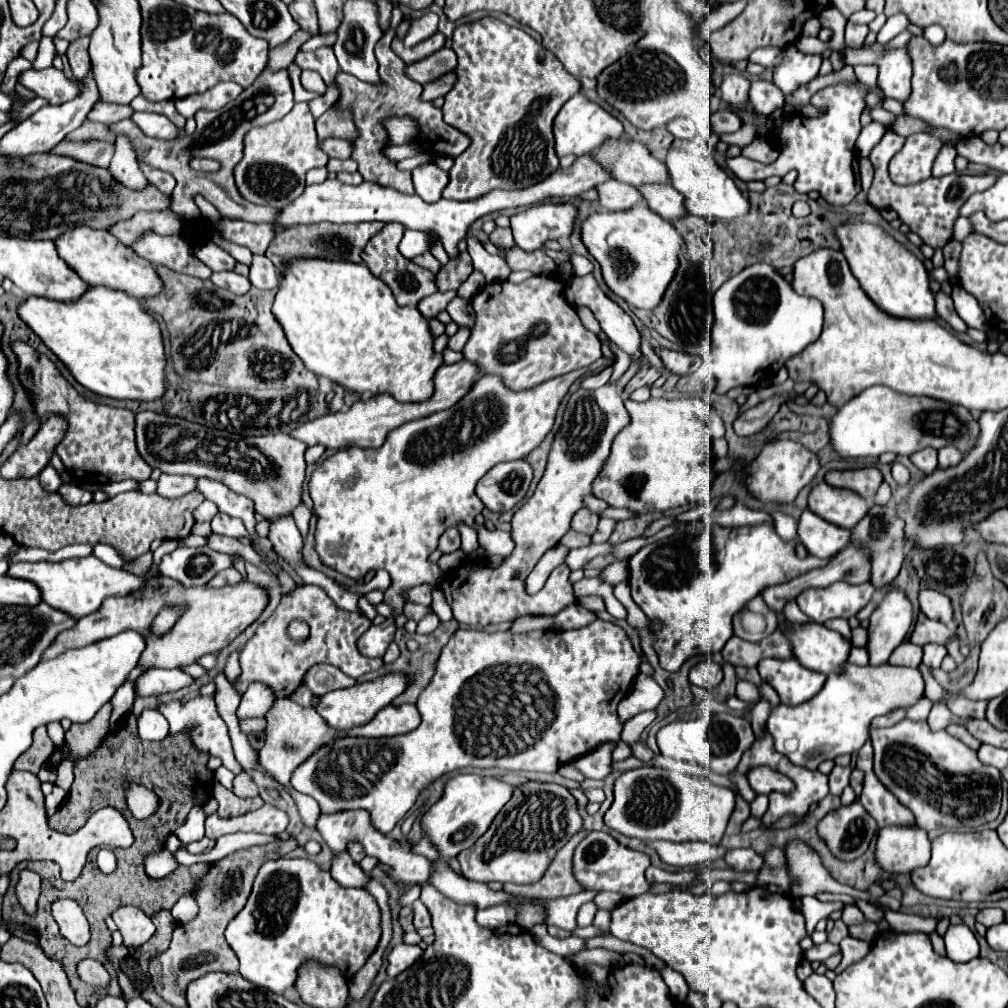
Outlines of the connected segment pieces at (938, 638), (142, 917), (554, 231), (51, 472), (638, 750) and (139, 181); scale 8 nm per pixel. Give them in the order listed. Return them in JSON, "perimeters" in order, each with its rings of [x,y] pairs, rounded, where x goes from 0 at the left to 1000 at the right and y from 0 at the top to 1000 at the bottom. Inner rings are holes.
{"perimeters":[[[[911,607],[909,611],[909,621],[903,629],[903,637],[917,641],[921,637],[929,637],[929,639],[938,639],[938,635],[946,629],[946,625],[942,625],[940,621],[937,621],[935,617],[925,617],[923,613],[919,613],[915,607]]],[[[117,899],[115,905],[111,905],[111,913],[115,915],[122,936],[126,939],[143,937],[155,923],[150,911],[139,901],[131,901],[131,899]]],[[[534,202],[526,204],[522,210],[510,212],[508,232],[514,246],[520,250],[538,248],[544,238],[554,238],[565,234],[571,216],[571,206],[567,202]]],[[[50,460],[40,468],[40,478],[42,478],[42,484],[44,486],[50,486],[50,488],[56,488],[62,482],[60,470]]],[[[629,736],[629,740],[627,740],[627,748],[631,750],[631,752],[635,752],[635,754],[639,754],[639,756],[645,756],[647,752],[649,752],[649,746],[639,738],[639,736]]],[[[117,134],[114,140],[113,157],[109,163],[109,171],[115,181],[131,187],[131,188],[141,188],[147,179],[141,173],[141,169],[135,163],[136,150],[129,138],[124,134]]]]}

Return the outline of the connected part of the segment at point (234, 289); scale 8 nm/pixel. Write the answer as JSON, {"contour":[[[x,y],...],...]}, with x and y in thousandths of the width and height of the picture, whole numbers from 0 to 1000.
{"contour":[[[214,270],[208,278],[218,286],[226,286],[230,292],[244,292],[250,284],[244,274],[238,274],[234,270]]]}

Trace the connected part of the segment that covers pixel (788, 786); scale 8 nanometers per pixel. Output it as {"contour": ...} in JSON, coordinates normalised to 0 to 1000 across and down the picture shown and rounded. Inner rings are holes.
{"contour":[[[748,760],[740,768],[744,782],[750,788],[764,788],[764,786],[784,786],[786,784],[786,774],[780,772],[778,768],[762,762],[762,760]]]}

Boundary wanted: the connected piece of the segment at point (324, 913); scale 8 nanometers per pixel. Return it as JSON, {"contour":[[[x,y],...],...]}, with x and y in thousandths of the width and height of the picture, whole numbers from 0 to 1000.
{"contour":[[[276,851],[264,855],[252,875],[250,887],[240,905],[226,917],[224,935],[238,952],[238,966],[254,978],[280,986],[292,978],[294,964],[302,952],[315,952],[325,958],[337,960],[347,972],[371,944],[377,933],[377,905],[373,893],[359,881],[339,881],[327,865],[319,865],[304,851]]]}

